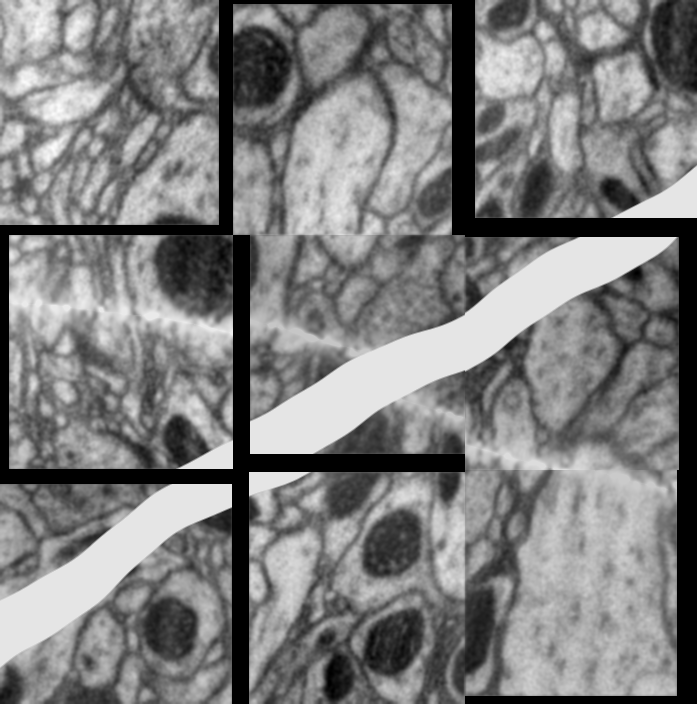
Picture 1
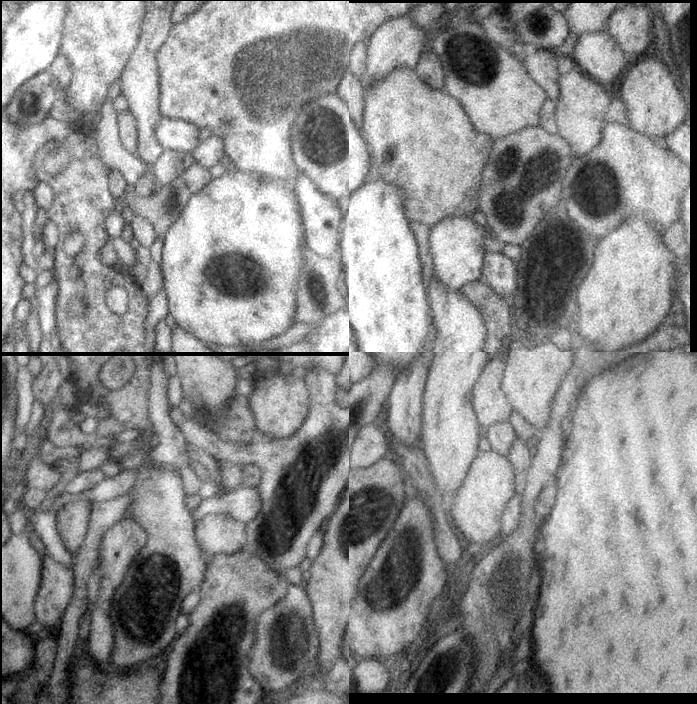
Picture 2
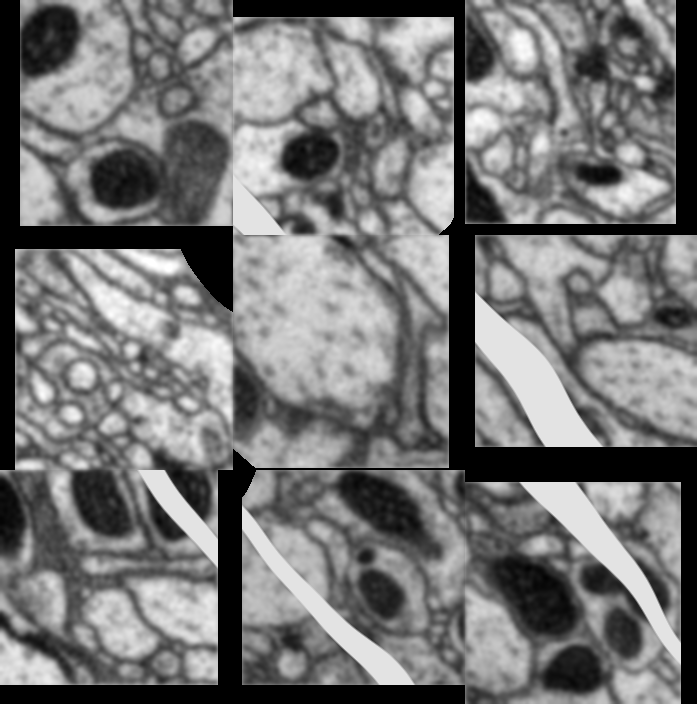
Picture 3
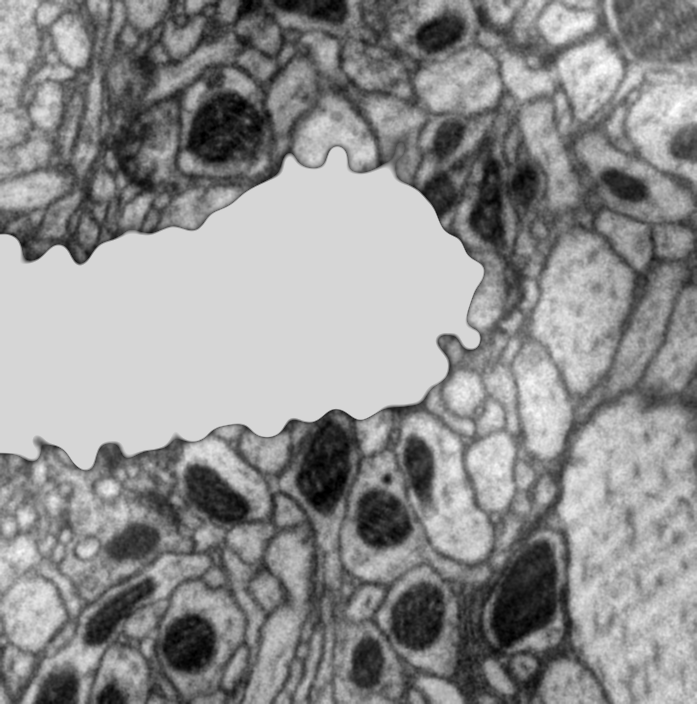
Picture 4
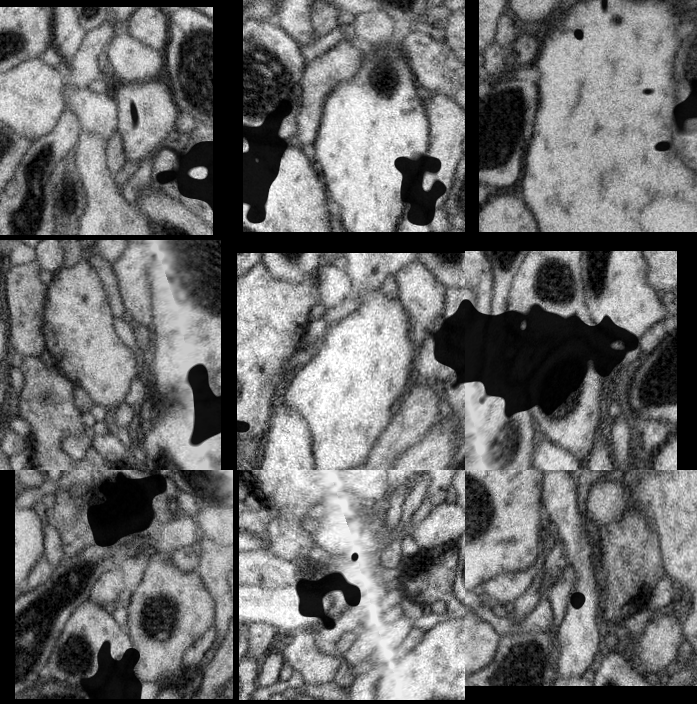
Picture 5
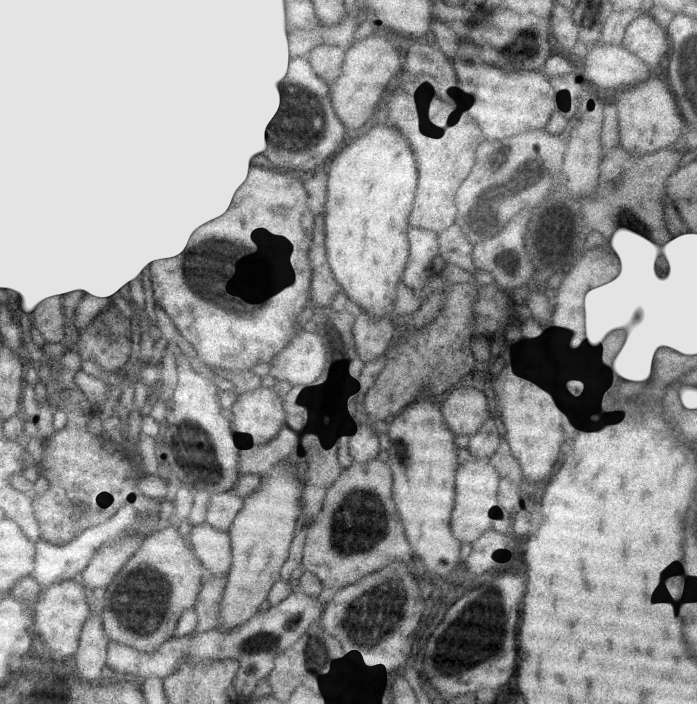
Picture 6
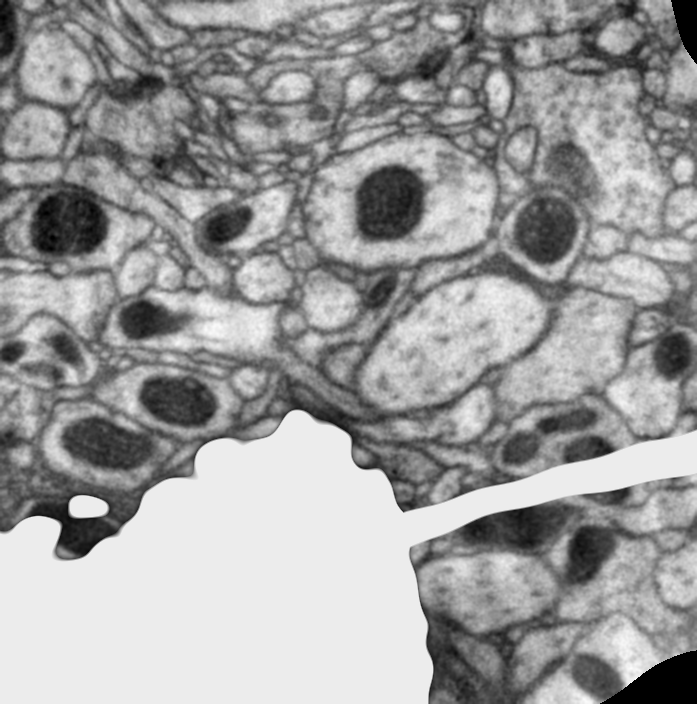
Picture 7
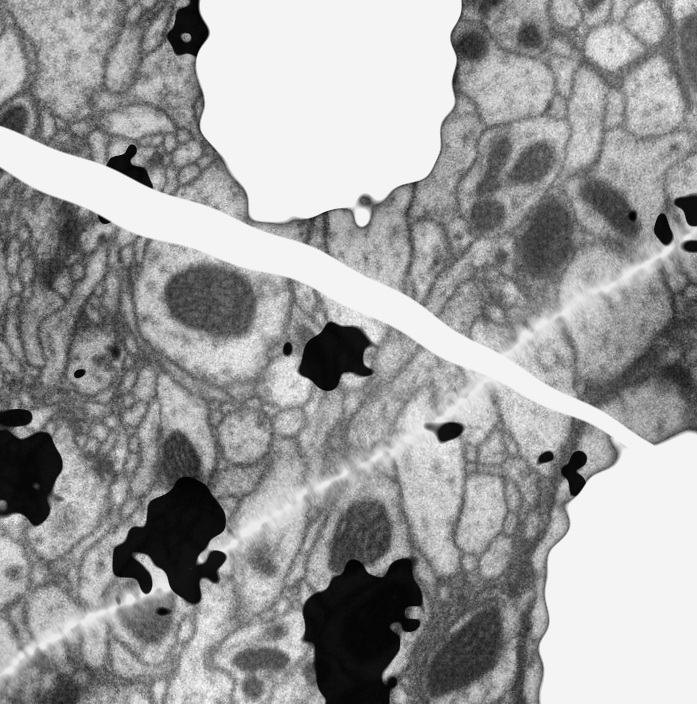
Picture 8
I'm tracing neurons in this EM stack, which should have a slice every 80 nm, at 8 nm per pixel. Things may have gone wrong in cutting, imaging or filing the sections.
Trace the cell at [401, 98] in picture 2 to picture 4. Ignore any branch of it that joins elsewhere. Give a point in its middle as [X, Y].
[396, 125]

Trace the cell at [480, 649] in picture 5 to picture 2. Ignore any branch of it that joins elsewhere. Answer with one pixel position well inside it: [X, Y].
[280, 404]

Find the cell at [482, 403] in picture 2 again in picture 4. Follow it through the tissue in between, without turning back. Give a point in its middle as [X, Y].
[464, 392]

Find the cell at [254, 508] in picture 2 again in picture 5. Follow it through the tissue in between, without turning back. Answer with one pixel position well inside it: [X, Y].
[224, 526]

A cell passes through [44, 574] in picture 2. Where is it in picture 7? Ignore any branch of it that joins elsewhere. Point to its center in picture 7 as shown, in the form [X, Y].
[32, 129]

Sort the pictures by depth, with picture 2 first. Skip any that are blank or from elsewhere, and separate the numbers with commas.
2, 3, 7, 8, 6, 1, 4, 5

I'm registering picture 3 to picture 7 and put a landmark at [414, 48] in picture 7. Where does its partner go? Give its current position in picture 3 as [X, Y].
[172, 429]

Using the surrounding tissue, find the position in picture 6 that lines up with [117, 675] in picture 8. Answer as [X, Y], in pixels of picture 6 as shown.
[112, 672]

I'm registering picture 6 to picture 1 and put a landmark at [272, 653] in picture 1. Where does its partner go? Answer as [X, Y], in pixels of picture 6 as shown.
[235, 635]

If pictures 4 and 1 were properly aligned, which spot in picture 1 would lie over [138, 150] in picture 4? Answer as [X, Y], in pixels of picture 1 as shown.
[151, 70]

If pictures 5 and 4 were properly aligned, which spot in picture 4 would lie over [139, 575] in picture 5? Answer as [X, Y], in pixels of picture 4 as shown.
[161, 611]

